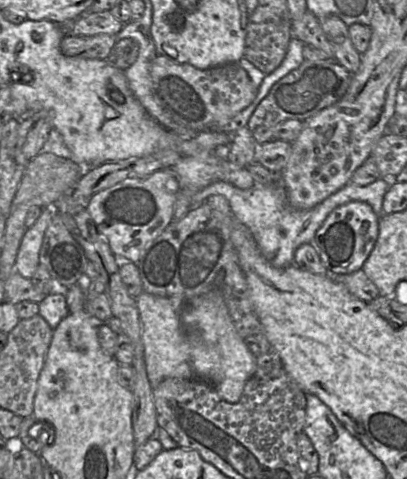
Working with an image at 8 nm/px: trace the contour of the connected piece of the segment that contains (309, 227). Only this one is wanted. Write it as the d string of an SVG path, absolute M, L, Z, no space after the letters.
M251 163L245 168L252 176L254 186L243 190L228 182L213 182L193 195L189 210L199 208L212 195L224 196L231 212L252 233L262 255L276 268L293 265L295 250L302 244L311 243L326 217L338 206L352 201L365 202L372 207L379 219L384 215L383 199L390 187L386 180L378 179L367 186L358 186L349 182L313 208L297 210L288 202L285 182L280 171L268 170L259 163Z

